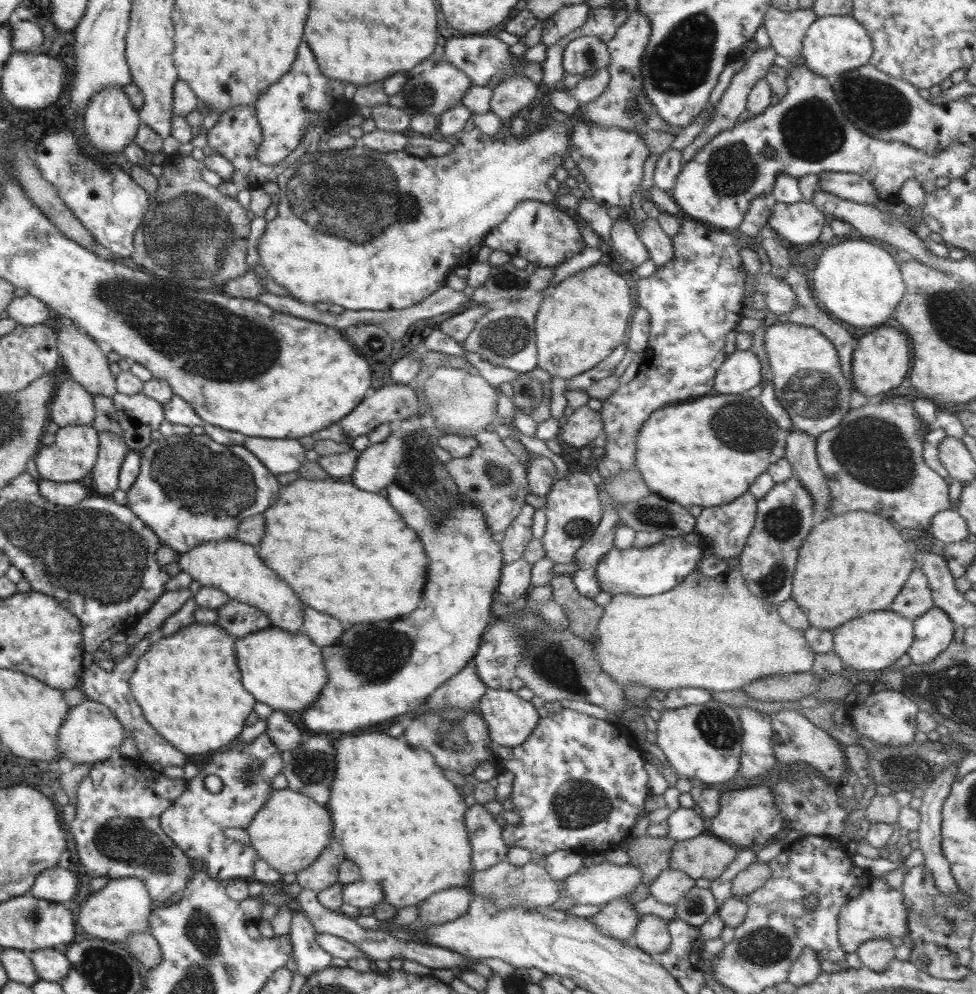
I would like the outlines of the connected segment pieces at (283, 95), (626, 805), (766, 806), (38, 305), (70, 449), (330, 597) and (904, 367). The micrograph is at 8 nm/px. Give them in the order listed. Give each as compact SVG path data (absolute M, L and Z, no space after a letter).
M302 42L302 46L298 48L298 58L294 60L290 71L286 72L278 82L270 85L254 103L256 108L256 118L262 129L262 144L258 150L258 159L260 162L273 165L283 161L294 149L298 146L298 143L302 140L304 132L308 128L312 128L314 124L322 124L324 128L330 130L340 122L353 121L352 119L352 107L354 103L350 100L346 100L344 97L345 82L336 80L334 78L328 78L322 71L318 70L316 66L316 60L314 60L314 54L312 50L308 48L306 42Z
M563 708L560 712L540 718L532 734L520 746L495 743L492 749L498 769L514 774L510 798L514 804L513 811L520 816L520 823L517 827L502 827L506 846L526 848L535 856L545 856L564 849L590 855L600 854L617 848L629 838L638 816L645 812L644 802L651 791L642 750L632 748L630 740L622 736L621 725Z
M759 785L728 791L724 786L721 788L720 811L707 823L707 827L714 836L737 849L759 849L764 842L773 840L774 836L782 830L784 822L782 814L774 806L770 788Z
M32 295L12 298L6 306L8 317L22 325L43 324L50 318L50 307Z
M64 426L55 433L55 442L43 446L35 456L40 480L78 481L93 470L99 450L99 432L91 426Z
M300 478L280 489L276 503L264 512L266 526L258 558L280 576L302 602L338 619L344 629L358 622L394 620L410 614L426 584L426 554L418 536L402 522L388 499L362 490L347 479Z
M876 328L862 336L855 344L852 357L852 383L854 390L869 399L878 394L892 394L906 380L910 368L910 349L906 333L894 328Z

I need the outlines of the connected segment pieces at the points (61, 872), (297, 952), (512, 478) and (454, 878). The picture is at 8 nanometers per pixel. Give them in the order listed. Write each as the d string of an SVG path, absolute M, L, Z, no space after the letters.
M56 865L49 869L42 870L39 876L36 876L32 889L29 891L29 895L35 898L45 899L56 903L64 903L68 900L72 900L72 897L76 895L78 882L77 877L69 869L62 868Z
M292 905L292 924L290 924L289 936L296 971L304 978L331 965L333 957L316 943L317 933L310 918Z
M482 430L474 434L477 445L469 456L453 457L446 462L448 475L454 480L458 492L480 506L484 512L484 522L490 535L505 532L520 509L524 506L526 496L530 494L528 487L527 470L518 463L514 454L503 444L502 438L496 432Z
M372 732L372 734L338 734L338 738L334 740L334 748L336 748L336 776L332 782L330 802L327 802L326 808L332 822L334 822L333 834L338 843L344 846L346 858L358 866L361 880L378 882L385 893L385 902L392 904L396 909L418 906L426 898L448 888L470 886L469 878L473 870L472 860L470 860L472 848L470 848L471 844L468 842L468 833L464 824L468 806L465 803L462 790L444 776L443 768L435 761L435 758L423 748L412 746L401 738L388 736L388 734L378 734L378 732Z

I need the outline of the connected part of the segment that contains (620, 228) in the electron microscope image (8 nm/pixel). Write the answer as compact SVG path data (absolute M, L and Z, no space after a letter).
M622 218L616 220L611 228L610 238L613 248L621 254L624 261L631 262L634 268L650 258L632 222Z

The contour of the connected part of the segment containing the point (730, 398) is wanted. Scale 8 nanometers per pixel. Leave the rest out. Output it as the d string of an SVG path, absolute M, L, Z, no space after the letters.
M746 394L702 396L692 404L674 402L650 414L635 439L634 463L646 487L660 498L686 509L691 506L720 506L748 493L754 480L767 471L771 464L771 449L780 436L780 428L758 398L752 399Z

